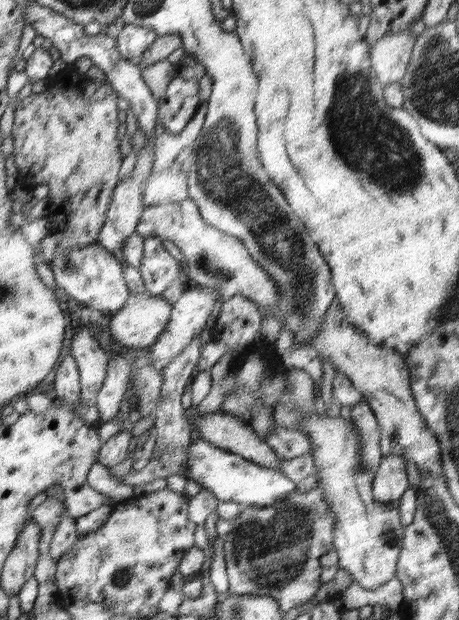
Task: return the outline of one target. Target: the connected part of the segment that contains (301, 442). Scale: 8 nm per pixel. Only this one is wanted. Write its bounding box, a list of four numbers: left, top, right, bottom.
[266,422,313,461]

